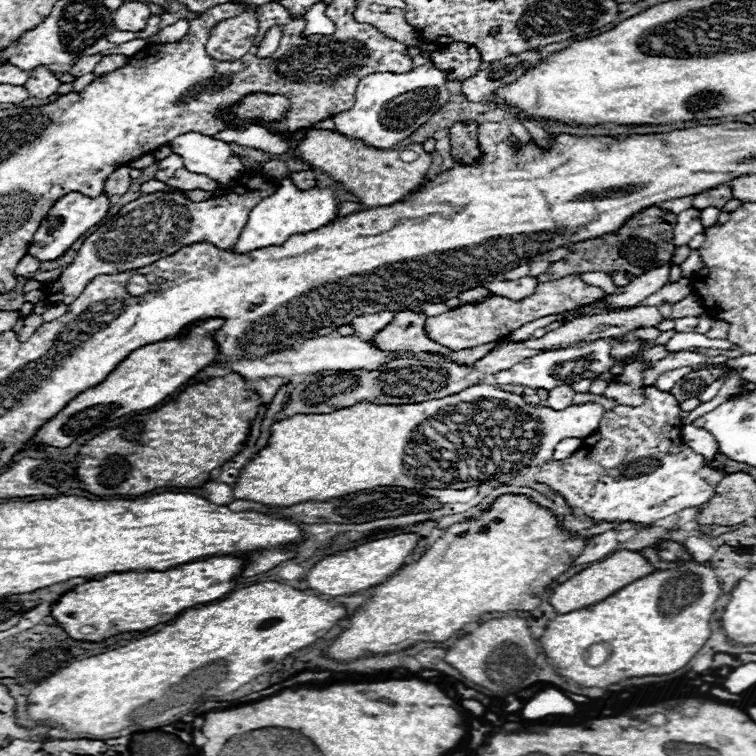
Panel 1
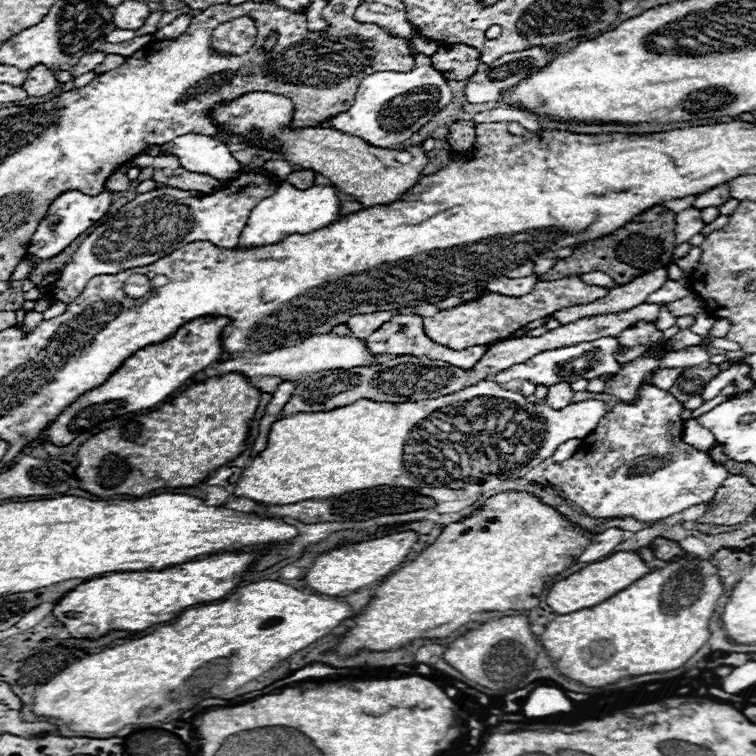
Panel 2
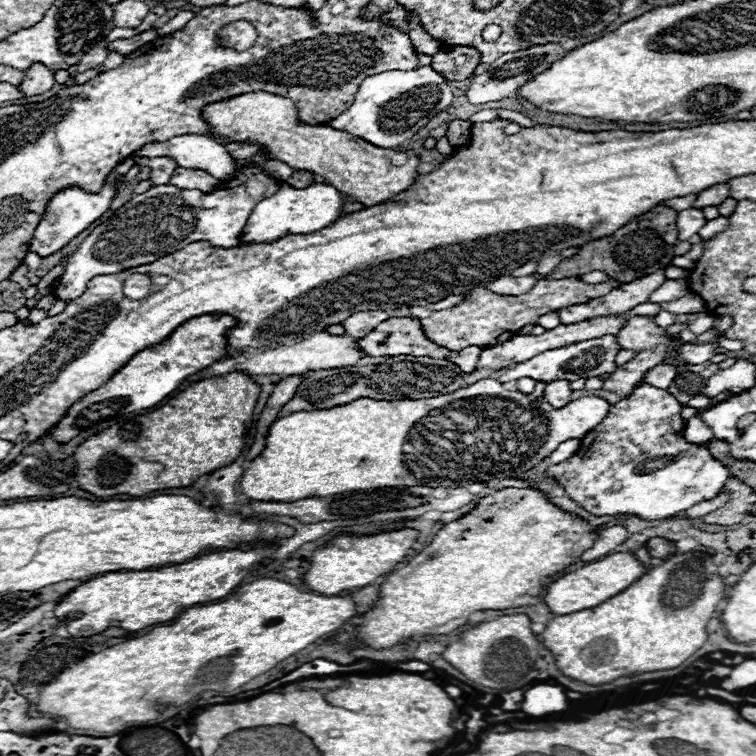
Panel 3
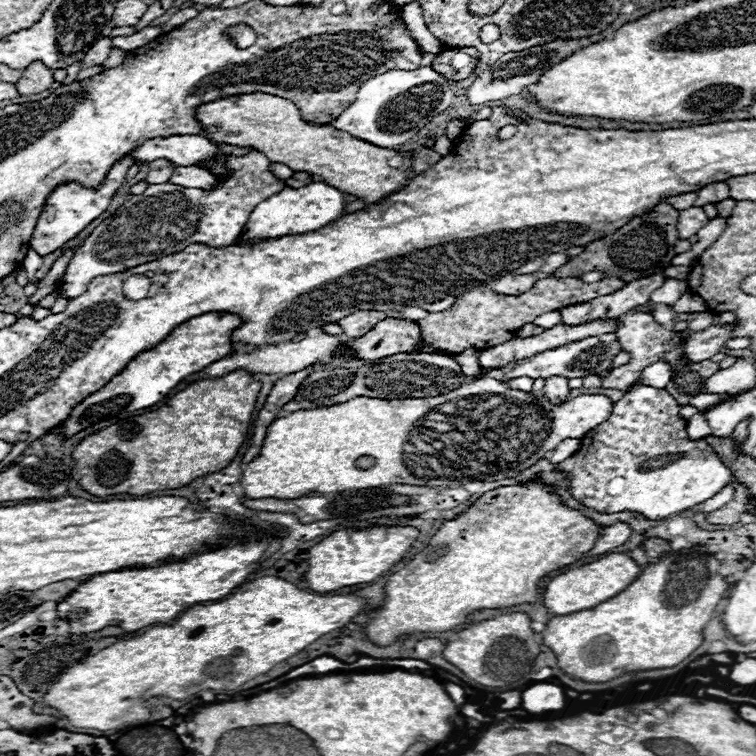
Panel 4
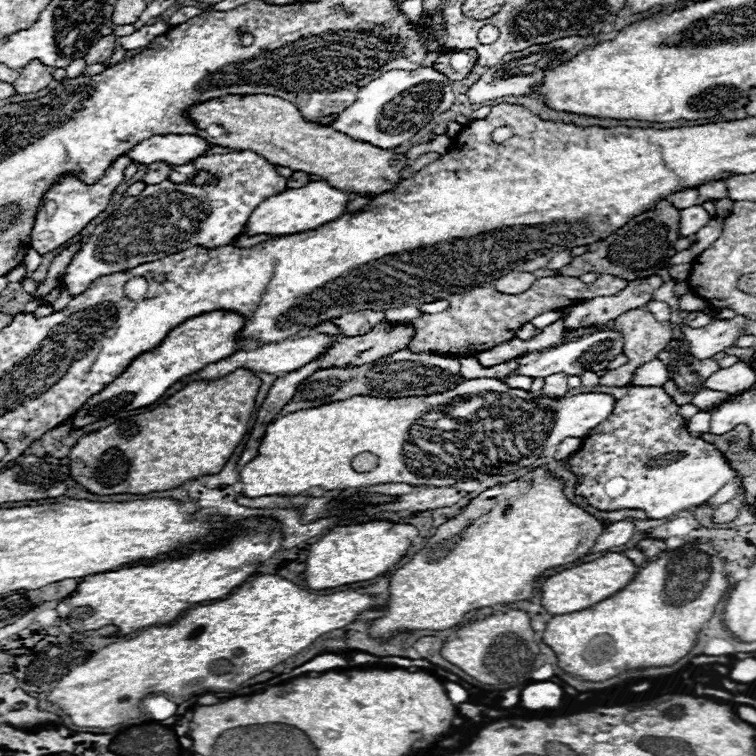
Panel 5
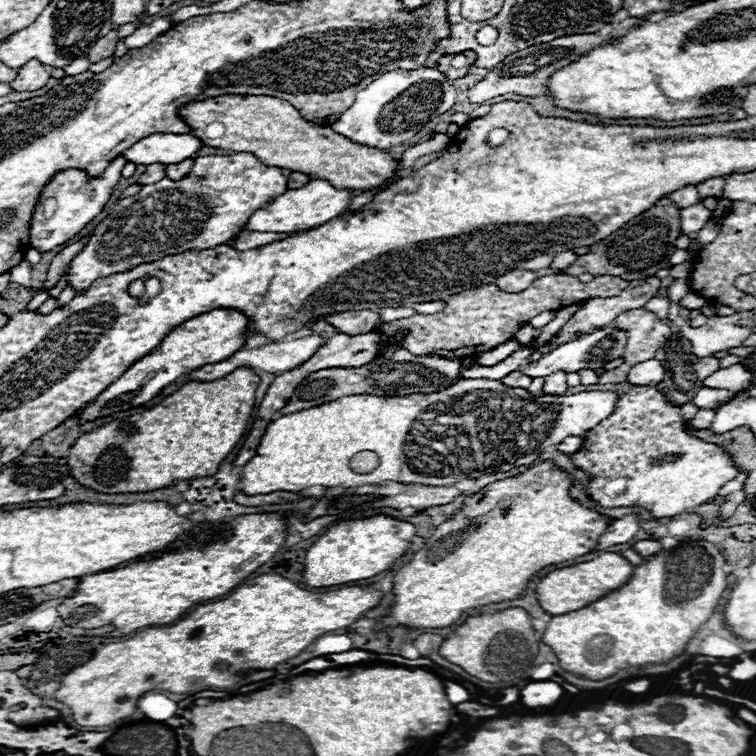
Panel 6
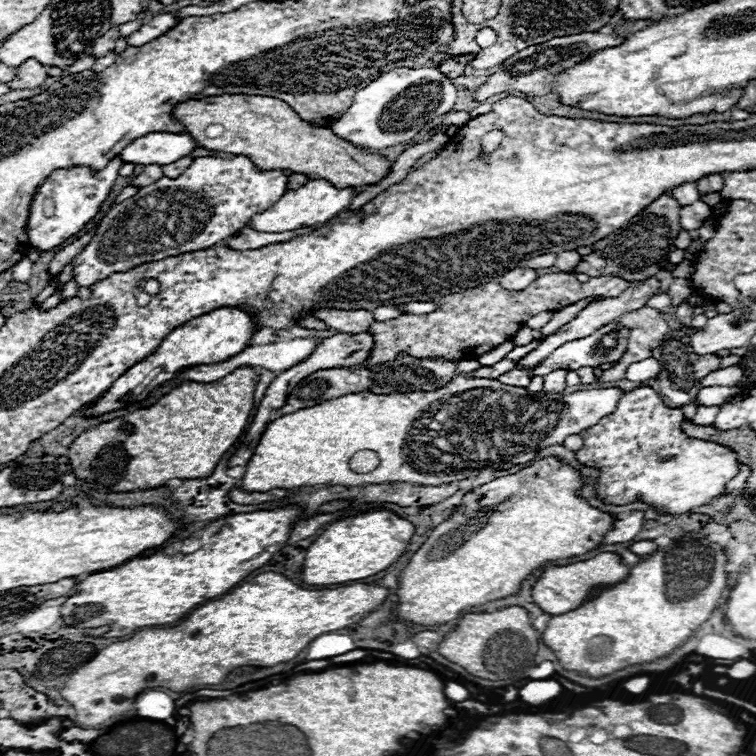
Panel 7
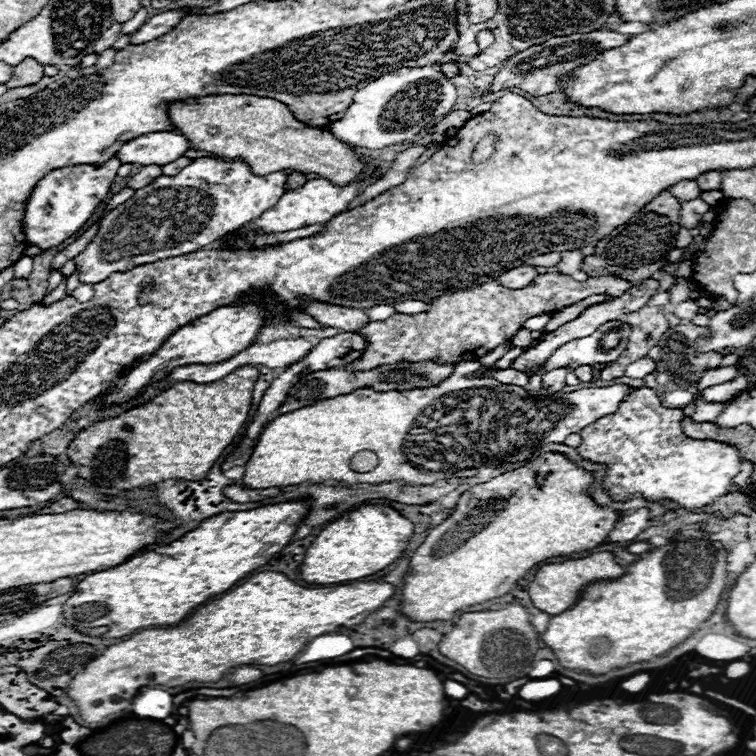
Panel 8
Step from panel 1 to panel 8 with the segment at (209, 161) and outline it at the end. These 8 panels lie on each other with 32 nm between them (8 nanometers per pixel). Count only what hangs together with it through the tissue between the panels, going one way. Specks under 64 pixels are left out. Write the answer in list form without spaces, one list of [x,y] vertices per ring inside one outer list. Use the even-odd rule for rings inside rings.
[[[152,132],[144,134],[140,138],[132,138],[132,142],[126,142],[114,158],[118,158],[122,164],[158,164],[164,166],[176,158],[180,158],[190,148],[188,140],[174,132]]]

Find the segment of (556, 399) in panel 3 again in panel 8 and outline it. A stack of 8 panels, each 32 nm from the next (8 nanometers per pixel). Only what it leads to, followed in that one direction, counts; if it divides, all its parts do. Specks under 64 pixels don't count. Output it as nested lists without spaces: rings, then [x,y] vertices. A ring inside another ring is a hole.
[[[556,368],[556,370],[550,370],[548,374],[542,374],[542,384],[544,384],[544,388],[548,388],[550,392],[562,390],[562,388],[566,386],[564,378],[566,378],[568,372],[572,372],[572,368]]]

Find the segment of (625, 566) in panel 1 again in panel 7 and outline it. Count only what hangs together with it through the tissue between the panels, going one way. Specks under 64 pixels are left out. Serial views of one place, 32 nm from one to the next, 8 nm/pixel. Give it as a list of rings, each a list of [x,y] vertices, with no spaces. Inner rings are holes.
[[[602,552],[602,554],[596,554],[594,558],[564,564],[564,566],[548,566],[542,570],[542,574],[532,584],[532,598],[540,610],[544,610],[552,616],[564,614],[568,610],[574,610],[576,606],[580,606],[588,598],[588,594],[594,586],[616,584],[628,576],[628,570],[630,568],[624,566],[620,562],[620,558],[612,552]]]

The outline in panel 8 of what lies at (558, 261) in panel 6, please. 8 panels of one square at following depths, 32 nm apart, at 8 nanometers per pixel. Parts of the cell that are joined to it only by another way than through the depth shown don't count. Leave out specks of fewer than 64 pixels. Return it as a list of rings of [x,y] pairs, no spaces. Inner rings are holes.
[[[570,250],[570,252],[564,252],[562,254],[562,260],[558,262],[558,268],[560,272],[573,276],[578,281],[584,281],[588,278],[588,275],[580,270],[580,264],[582,264],[584,256],[580,250]]]

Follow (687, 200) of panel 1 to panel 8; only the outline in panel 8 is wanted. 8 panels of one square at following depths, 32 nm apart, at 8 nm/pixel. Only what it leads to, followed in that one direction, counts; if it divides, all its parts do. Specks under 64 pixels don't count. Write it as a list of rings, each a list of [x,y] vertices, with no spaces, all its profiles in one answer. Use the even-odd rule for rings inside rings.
[[[696,180],[678,182],[676,186],[670,186],[668,190],[670,190],[680,202],[686,202],[686,200],[692,200],[692,198],[698,198],[698,196],[700,196],[700,188],[698,188]]]

